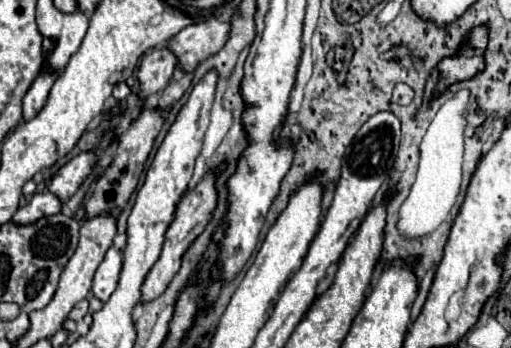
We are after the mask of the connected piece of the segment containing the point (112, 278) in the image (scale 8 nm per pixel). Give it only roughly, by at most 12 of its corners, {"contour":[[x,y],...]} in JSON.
{"contour":[[111,246],[93,278],[93,294],[107,302],[117,288],[123,252]]}

